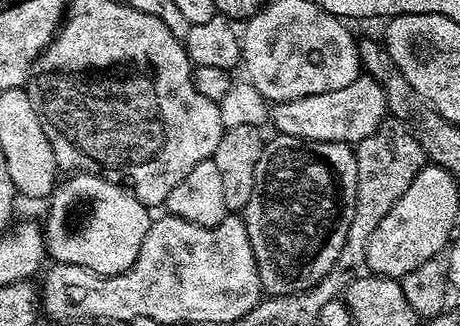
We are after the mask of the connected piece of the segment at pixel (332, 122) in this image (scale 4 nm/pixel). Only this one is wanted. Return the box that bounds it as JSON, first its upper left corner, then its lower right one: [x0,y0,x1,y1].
[269,76,388,146]

